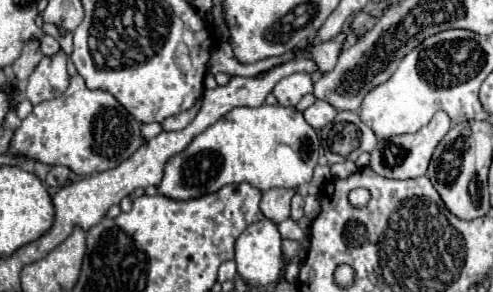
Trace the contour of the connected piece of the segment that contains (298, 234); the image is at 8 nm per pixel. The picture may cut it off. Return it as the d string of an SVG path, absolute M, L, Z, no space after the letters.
M288 218L286 222L280 222L278 228L280 228L282 238L292 238L292 240L298 240L298 242L302 244L302 252L300 252L300 256L304 256L304 254L306 254L306 246L308 246L308 238L306 238L306 234L300 230L298 222L294 222L292 218Z

